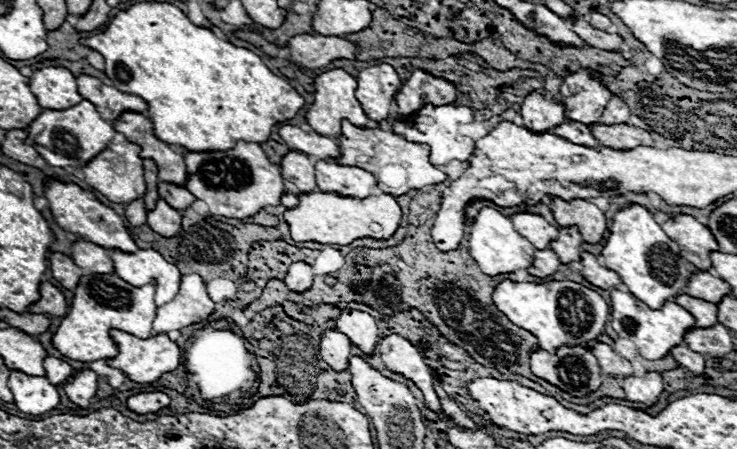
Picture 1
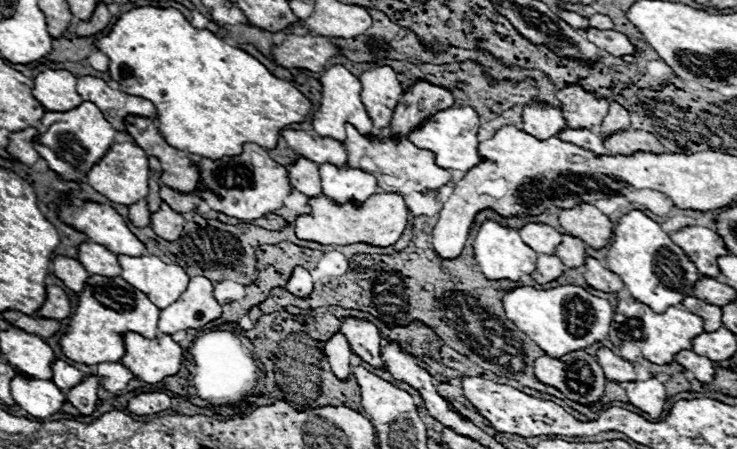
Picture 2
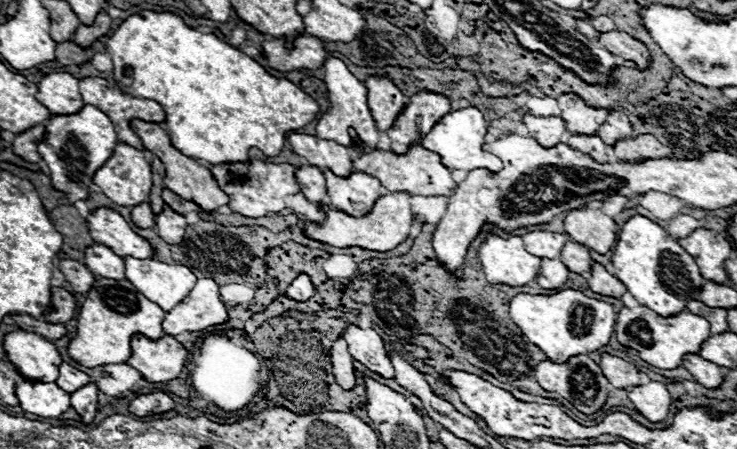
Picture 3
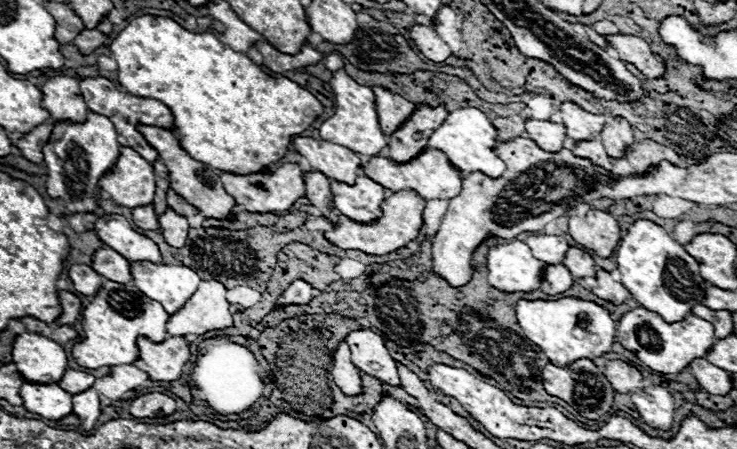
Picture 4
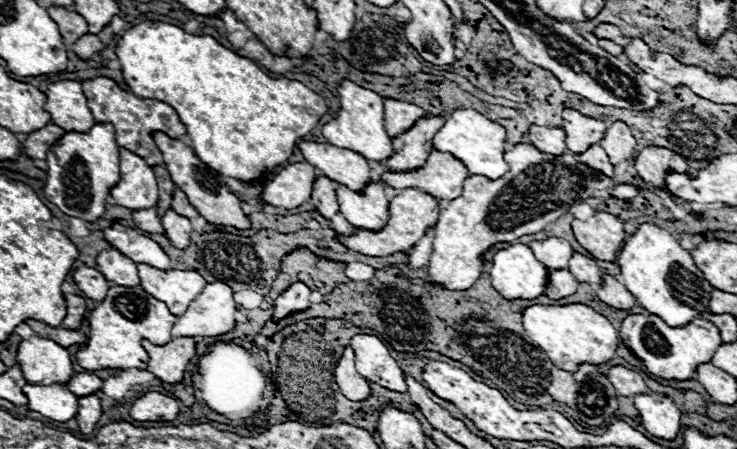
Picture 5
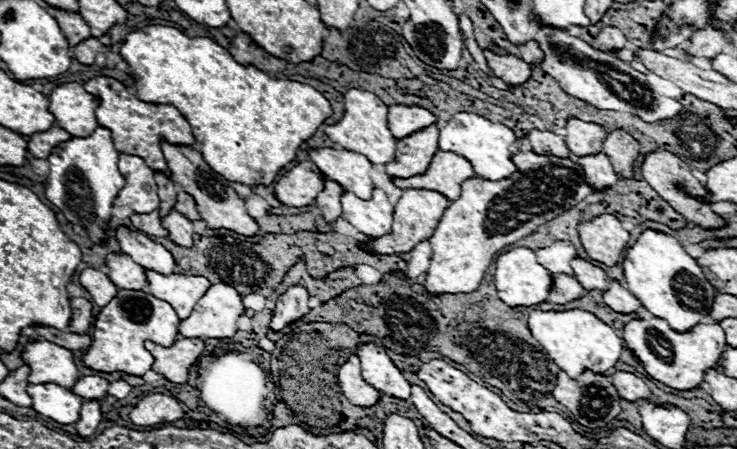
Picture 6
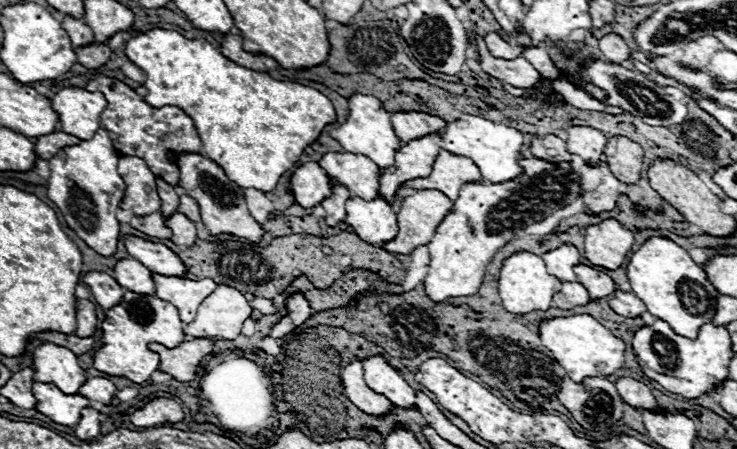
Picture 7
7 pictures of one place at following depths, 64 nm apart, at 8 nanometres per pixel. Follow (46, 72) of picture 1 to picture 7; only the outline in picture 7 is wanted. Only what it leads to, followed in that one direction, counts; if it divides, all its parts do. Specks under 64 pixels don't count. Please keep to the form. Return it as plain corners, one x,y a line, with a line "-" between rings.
68,86
54,94
52,108
58,114
62,132
90,140
100,128
100,112
106,108
106,100
98,92

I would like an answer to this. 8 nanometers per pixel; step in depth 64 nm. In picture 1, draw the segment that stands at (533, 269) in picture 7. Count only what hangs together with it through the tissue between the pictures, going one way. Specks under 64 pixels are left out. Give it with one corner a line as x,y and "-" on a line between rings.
482,206
478,214
474,216
470,224
468,248
470,248
472,258
478,262
480,270
488,276
496,276
502,272
514,272
518,268
528,268
534,258
534,246
514,230
512,220
506,218
500,210
490,208
490,206

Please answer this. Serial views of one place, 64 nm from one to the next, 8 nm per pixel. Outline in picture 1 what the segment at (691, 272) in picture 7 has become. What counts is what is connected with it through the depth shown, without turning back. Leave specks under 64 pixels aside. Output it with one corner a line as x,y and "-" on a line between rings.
630,204
628,208
618,210
608,224
602,246
604,266
618,272
628,292
646,306
660,308
666,300
674,300
678,294
686,292
686,280
692,264
680,256
678,244
674,244
674,240
660,228
644,206

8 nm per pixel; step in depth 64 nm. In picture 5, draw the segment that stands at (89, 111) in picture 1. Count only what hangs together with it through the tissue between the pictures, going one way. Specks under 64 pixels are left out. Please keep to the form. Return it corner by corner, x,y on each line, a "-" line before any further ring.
94,122
88,132
66,132
50,146
50,152
54,152
58,158
46,158
48,178
44,196
68,216
78,216
86,222
98,220
106,210
110,186
114,186
120,178
120,148
116,144
114,126

